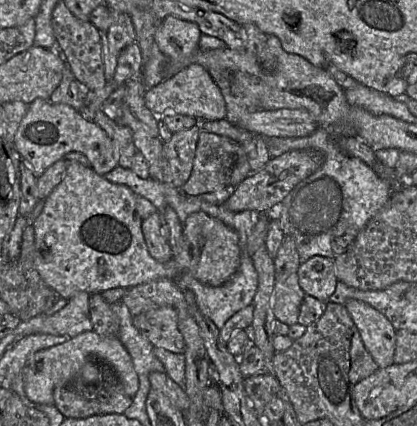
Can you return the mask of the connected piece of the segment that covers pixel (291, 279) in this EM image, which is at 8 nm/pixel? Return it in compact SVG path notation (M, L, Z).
M292 273L284 281L275 281L272 311L275 319L291 326L298 324L301 303L306 294L298 283L297 273Z

